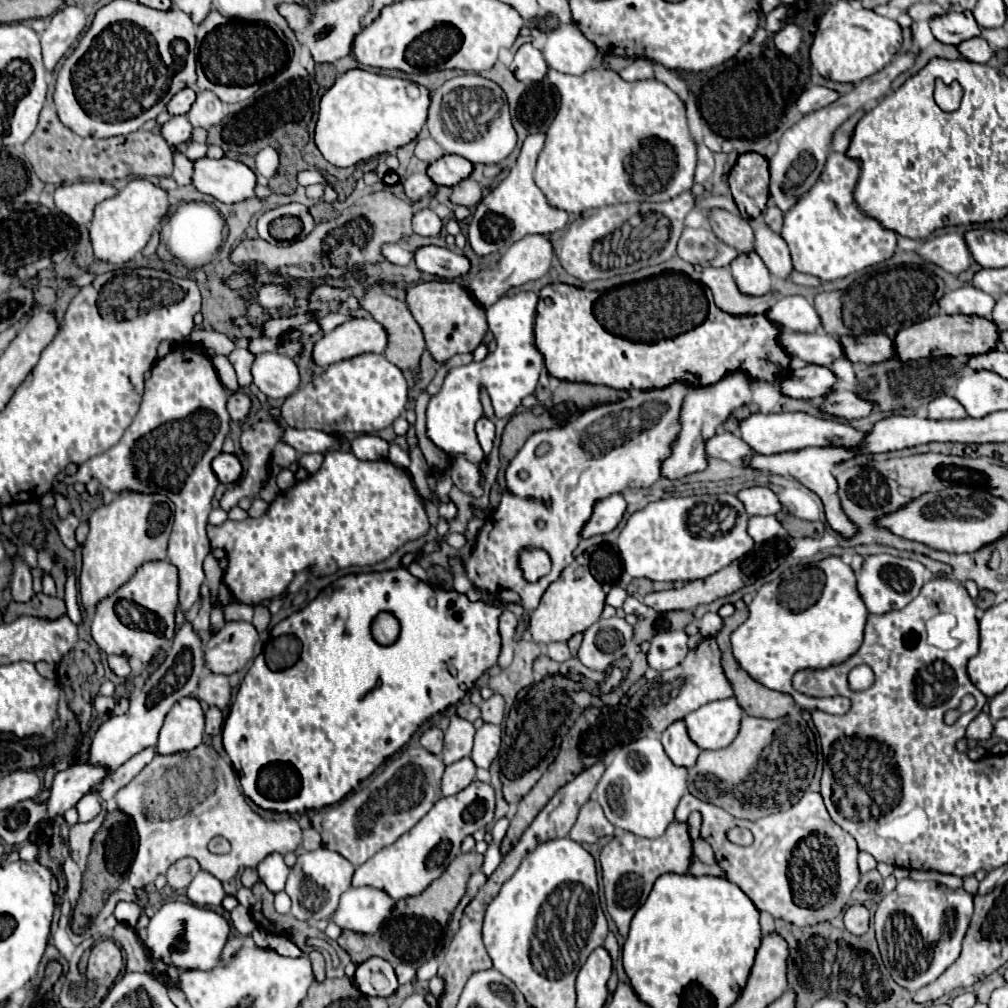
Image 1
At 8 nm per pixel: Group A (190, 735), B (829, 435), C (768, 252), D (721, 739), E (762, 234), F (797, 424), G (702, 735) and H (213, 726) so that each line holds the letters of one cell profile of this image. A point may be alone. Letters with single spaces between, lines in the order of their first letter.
A
B F
C E
D G
H

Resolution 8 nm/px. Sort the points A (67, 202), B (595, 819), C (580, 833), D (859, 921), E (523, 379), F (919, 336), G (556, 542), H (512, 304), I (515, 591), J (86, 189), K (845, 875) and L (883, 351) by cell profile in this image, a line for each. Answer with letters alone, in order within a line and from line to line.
A J
B C
D
E H
F
G I
K
L

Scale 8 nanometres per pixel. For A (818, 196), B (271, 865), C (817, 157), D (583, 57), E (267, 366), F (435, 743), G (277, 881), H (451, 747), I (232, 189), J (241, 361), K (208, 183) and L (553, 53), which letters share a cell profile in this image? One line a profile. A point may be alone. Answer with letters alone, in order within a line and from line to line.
A
B G
C
D L
E
F
H
I K
J

